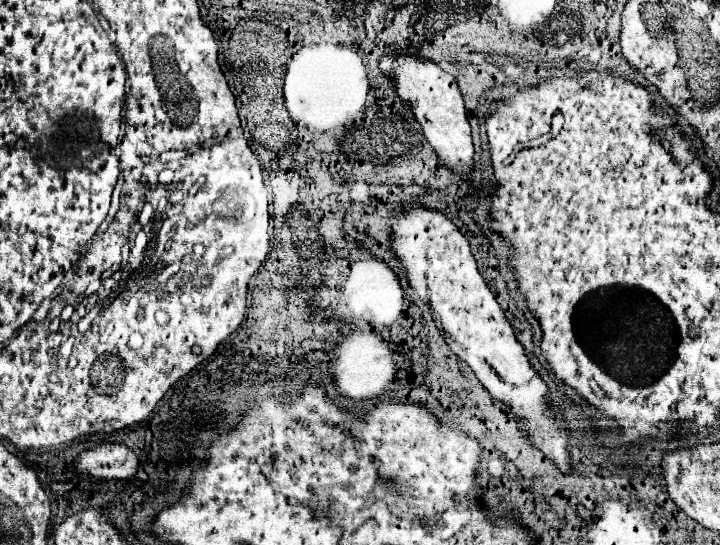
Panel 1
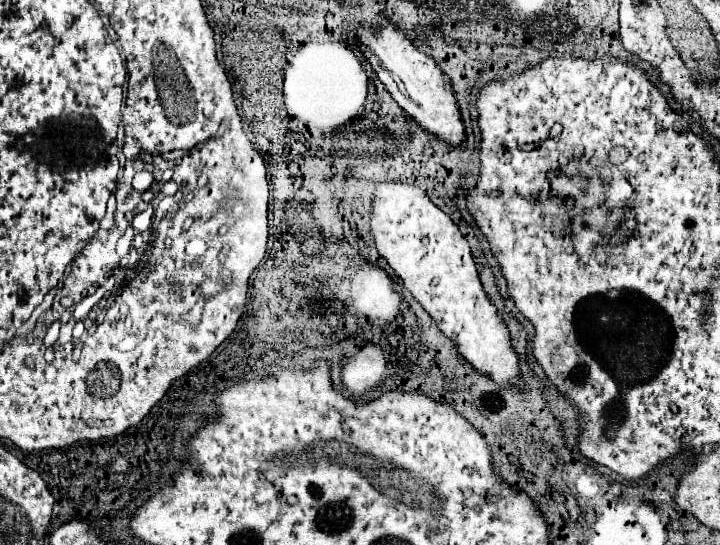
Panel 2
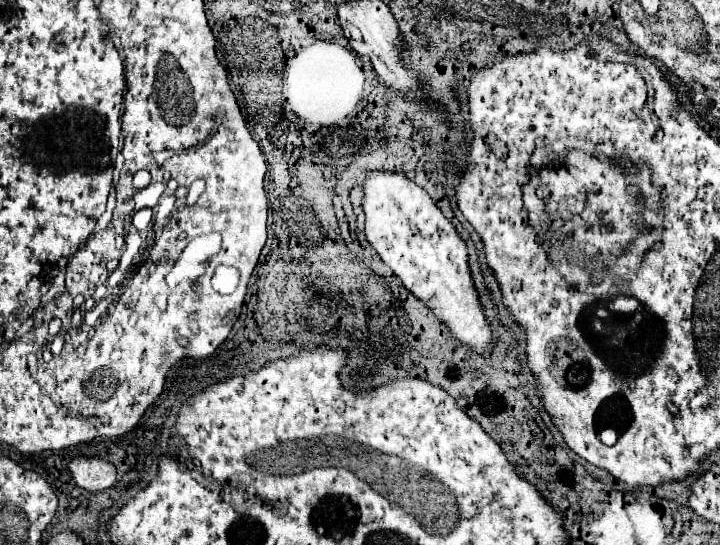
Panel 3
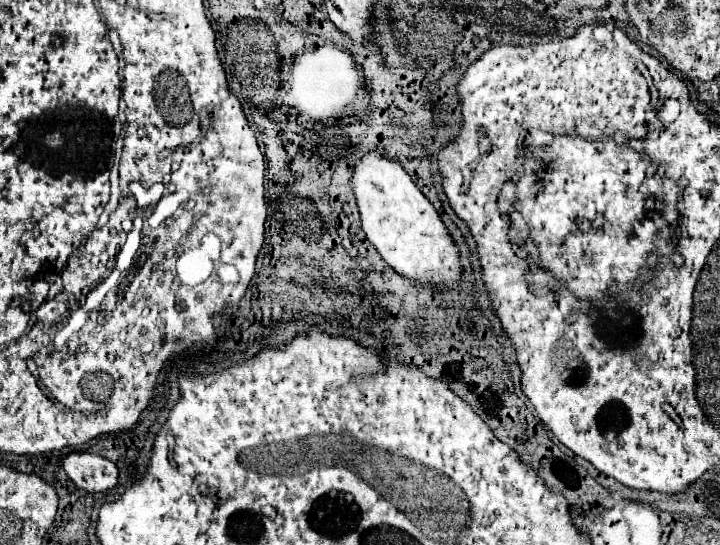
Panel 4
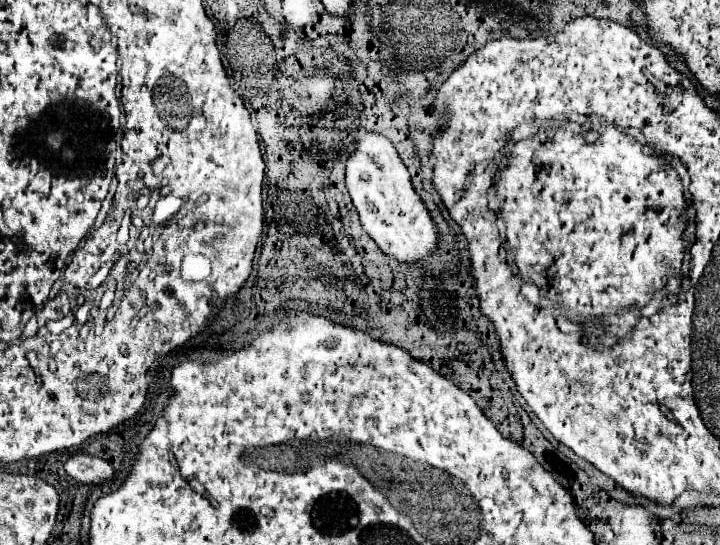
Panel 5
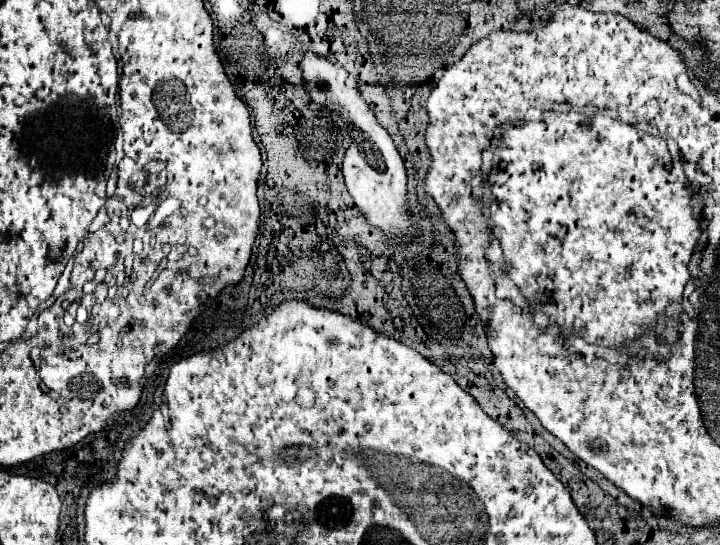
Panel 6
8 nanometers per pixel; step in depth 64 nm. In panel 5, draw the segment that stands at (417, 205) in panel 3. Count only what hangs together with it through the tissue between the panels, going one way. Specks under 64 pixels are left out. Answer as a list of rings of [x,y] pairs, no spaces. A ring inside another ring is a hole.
[[[354,124],[352,136],[358,146],[346,160],[346,188],[360,214],[364,232],[374,238],[384,254],[400,262],[414,262],[434,252],[438,240],[434,222],[414,192],[410,174],[392,142],[380,132],[366,130],[364,124]]]

